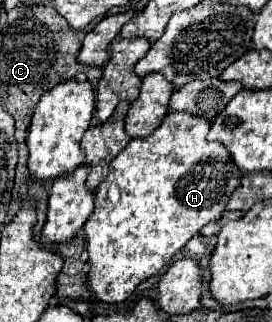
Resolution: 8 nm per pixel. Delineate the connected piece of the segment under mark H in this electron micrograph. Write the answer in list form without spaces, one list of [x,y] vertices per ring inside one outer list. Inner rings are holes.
[[[169,112],[165,116],[165,120],[161,122],[161,126],[149,136],[149,138],[135,138],[131,140],[123,152],[111,160],[109,164],[109,174],[107,178],[101,182],[101,186],[97,188],[95,192],[95,210],[93,214],[89,216],[89,220],[85,222],[83,226],[83,232],[85,232],[85,244],[87,244],[87,252],[89,252],[89,274],[87,274],[87,288],[89,292],[93,292],[101,302],[123,302],[143,280],[155,276],[161,272],[161,268],[195,236],[199,234],[199,230],[209,224],[209,222],[215,222],[221,218],[223,210],[225,210],[225,204],[229,200],[229,196],[235,192],[235,188],[239,186],[239,180],[241,180],[241,174],[239,170],[235,170],[235,166],[231,166],[231,156],[227,154],[227,148],[221,146],[221,142],[207,142],[207,132],[209,132],[209,122],[205,118],[199,118],[199,116],[191,116],[187,112]],[[111,184],[115,184],[115,188],[119,191],[109,191]]]

